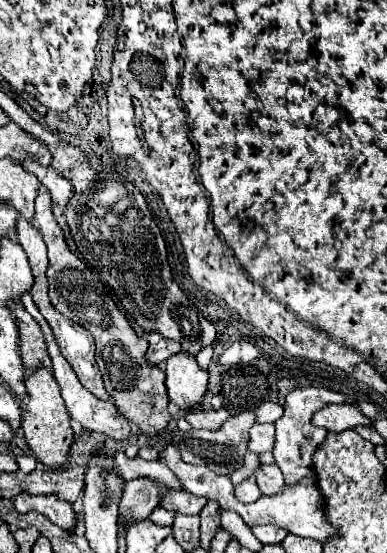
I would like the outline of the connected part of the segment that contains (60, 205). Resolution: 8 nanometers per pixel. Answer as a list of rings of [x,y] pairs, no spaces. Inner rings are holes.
[[[26,157],[22,165],[30,173],[34,173],[42,185],[48,187],[48,191],[52,195],[52,213],[54,213],[54,217],[56,217],[56,221],[58,221],[58,225],[64,233],[67,245],[72,252],[76,253],[78,249],[70,231],[68,231],[68,227],[66,227],[66,219],[64,219],[64,207],[68,203],[68,197],[72,197],[72,183],[70,183],[70,179],[66,179],[62,173],[54,171],[52,167],[42,167],[32,157]]]

